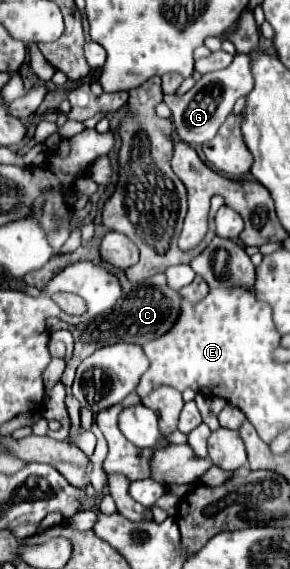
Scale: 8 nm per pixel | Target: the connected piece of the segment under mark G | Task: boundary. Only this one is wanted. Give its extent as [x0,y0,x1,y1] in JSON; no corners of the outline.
[168,54,254,146]

